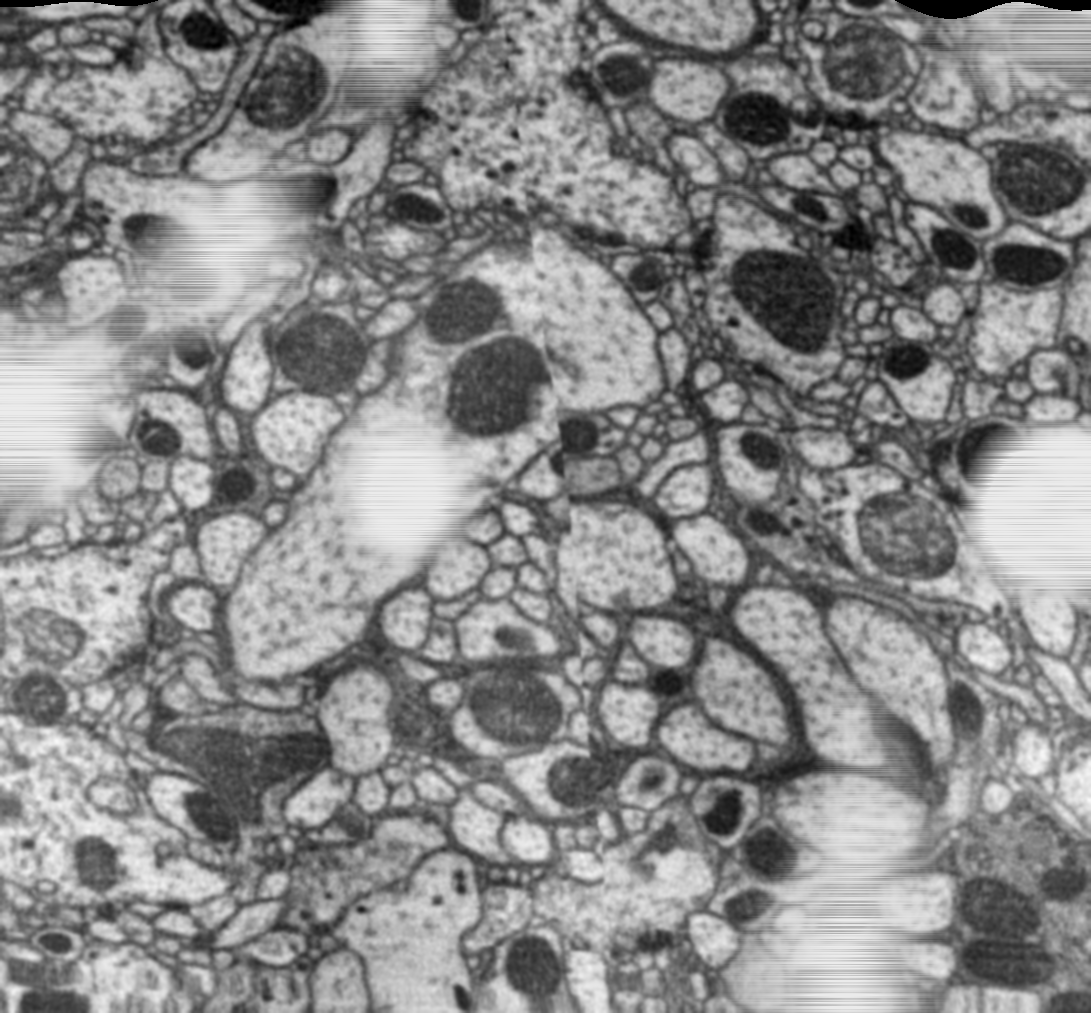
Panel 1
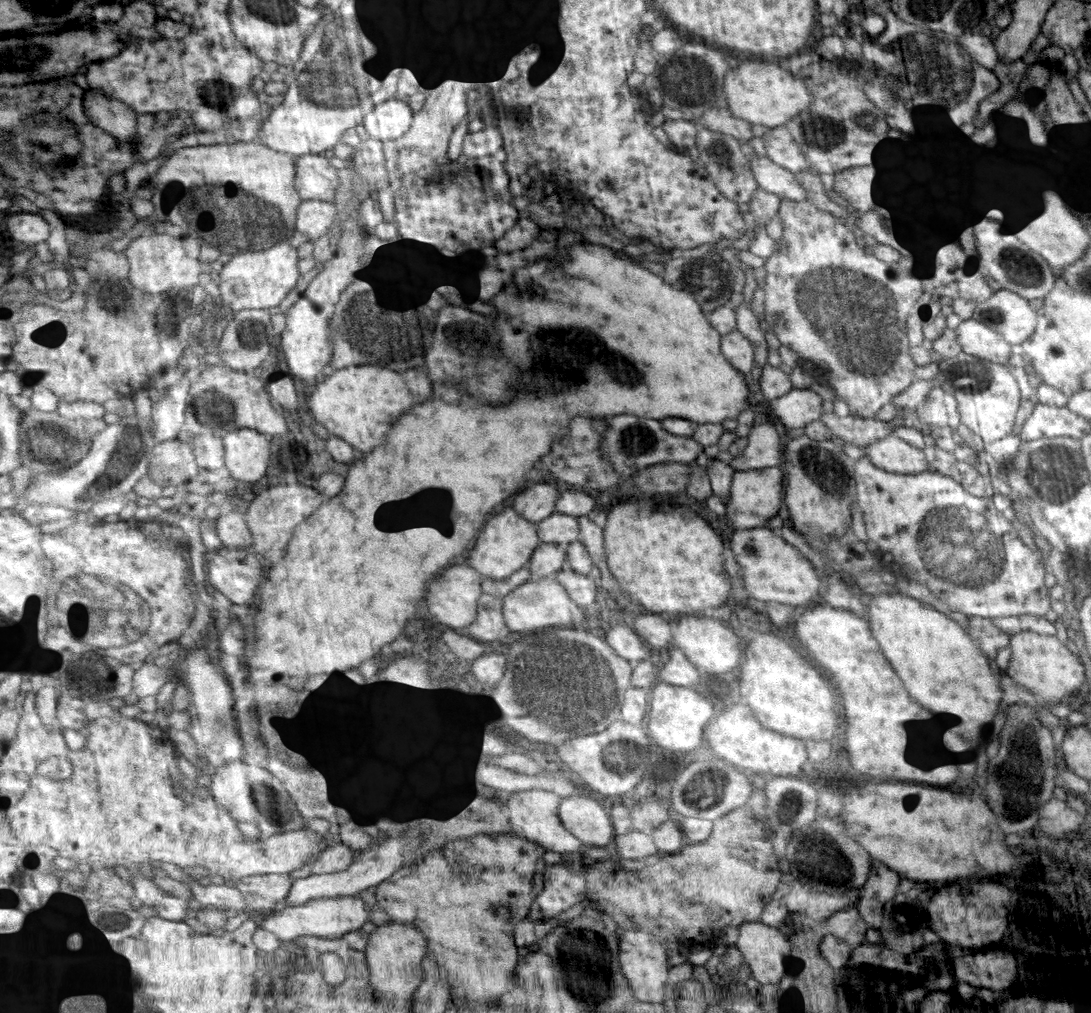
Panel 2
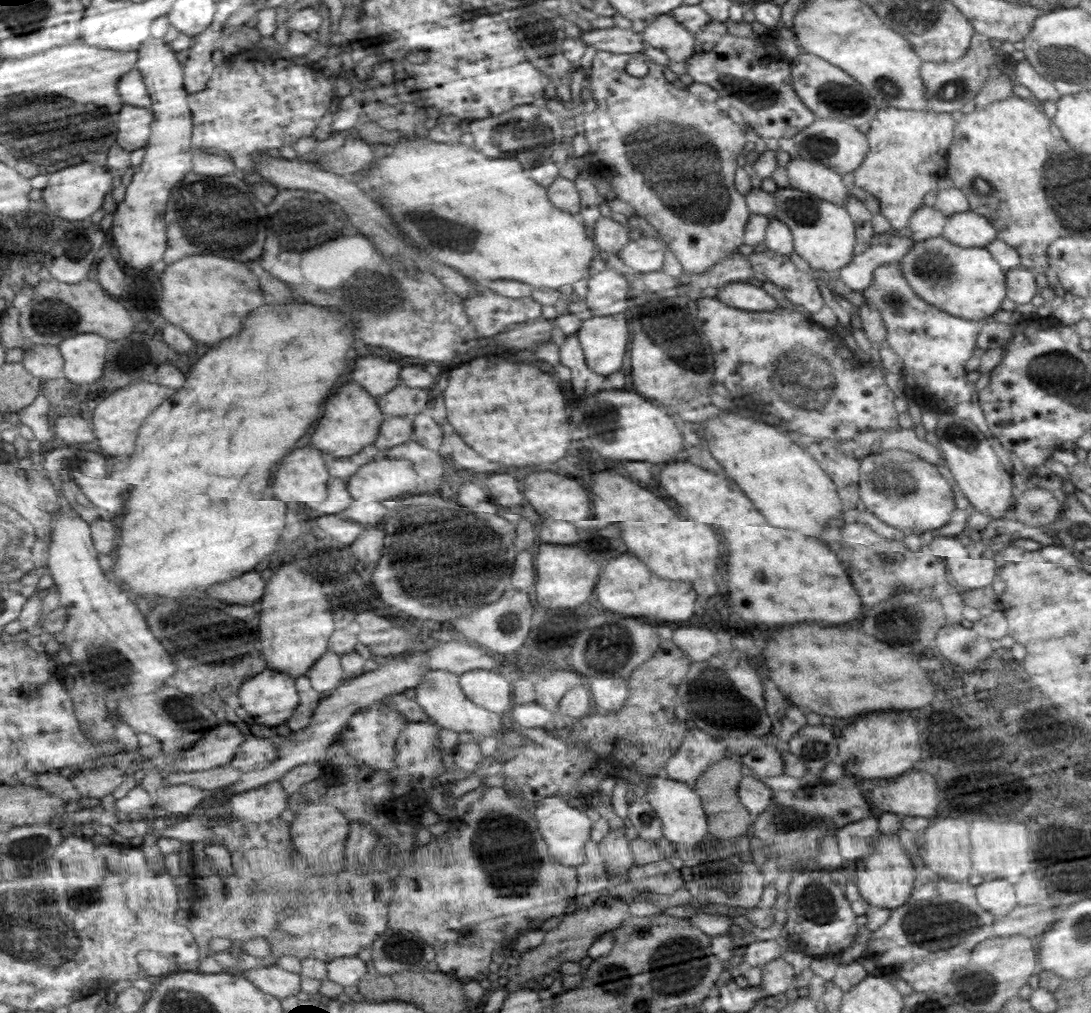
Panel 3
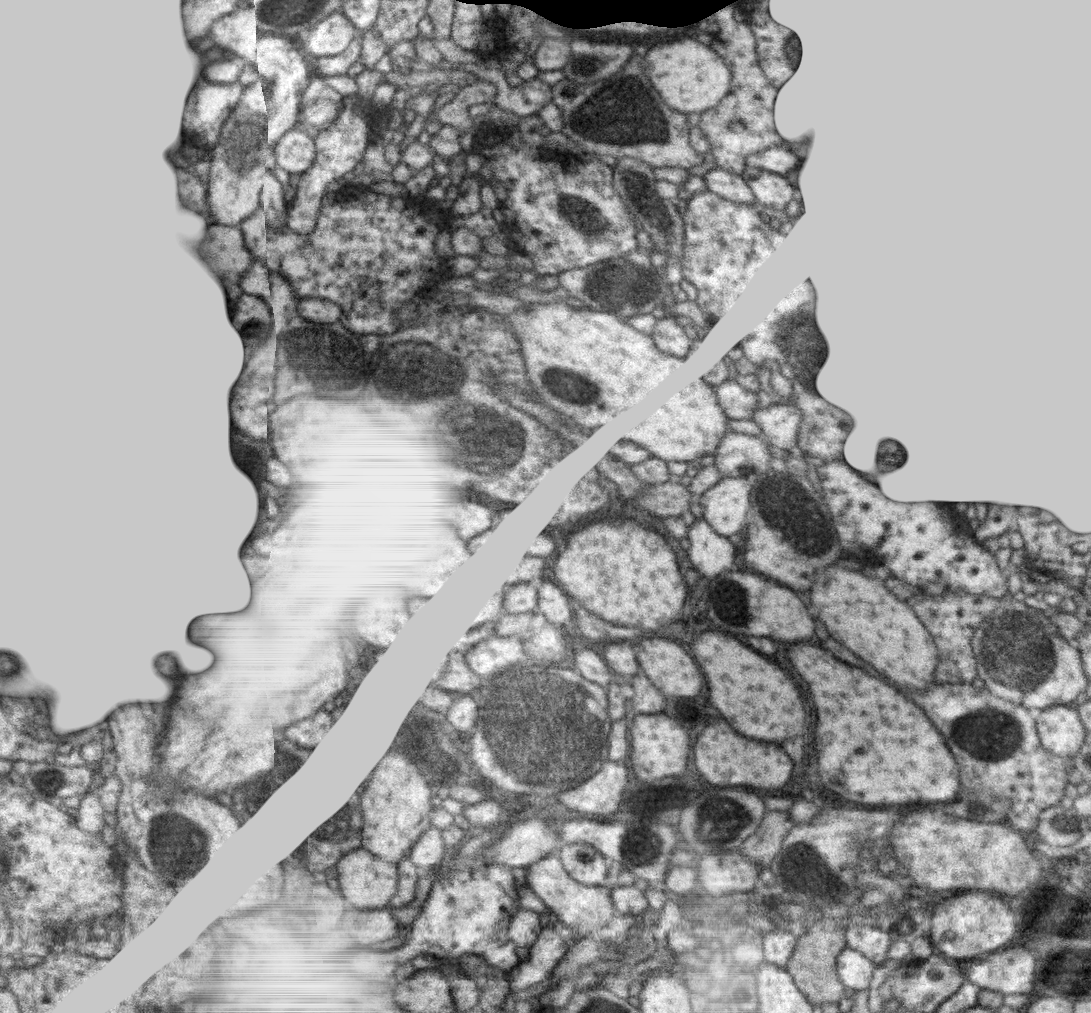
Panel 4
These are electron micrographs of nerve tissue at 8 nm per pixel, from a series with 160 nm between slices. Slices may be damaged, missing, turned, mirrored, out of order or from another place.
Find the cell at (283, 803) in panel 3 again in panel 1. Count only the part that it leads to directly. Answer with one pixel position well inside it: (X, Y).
(280, 948)

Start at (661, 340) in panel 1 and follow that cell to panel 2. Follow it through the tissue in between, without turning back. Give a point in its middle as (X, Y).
(738, 352)

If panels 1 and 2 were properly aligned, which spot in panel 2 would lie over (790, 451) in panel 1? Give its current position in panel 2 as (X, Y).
(846, 460)

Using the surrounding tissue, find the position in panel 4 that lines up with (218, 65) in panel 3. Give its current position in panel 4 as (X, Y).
(319, 208)

